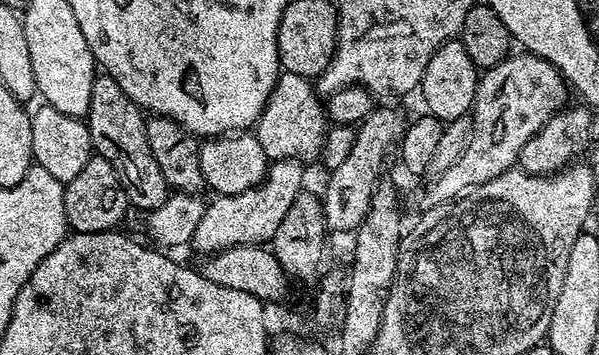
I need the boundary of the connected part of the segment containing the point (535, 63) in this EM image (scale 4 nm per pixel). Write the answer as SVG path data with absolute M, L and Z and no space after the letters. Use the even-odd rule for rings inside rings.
M527 51L510 55L494 68L483 70L482 76L476 82L476 102L472 104L470 114L472 119L470 147L466 147L466 151L462 151L462 159L458 159L458 163L454 163L454 167L450 167L445 173L439 174L433 185L426 186L424 193L417 195L417 210L427 211L439 205L444 205L448 201L455 201L456 198L472 192L480 185L490 183L490 179L494 179L506 172L507 169L513 168L519 162L522 147L526 147L528 140L551 117L569 104L568 93L570 94L570 89L564 80L564 76L549 61L544 61L540 57L533 57Z

